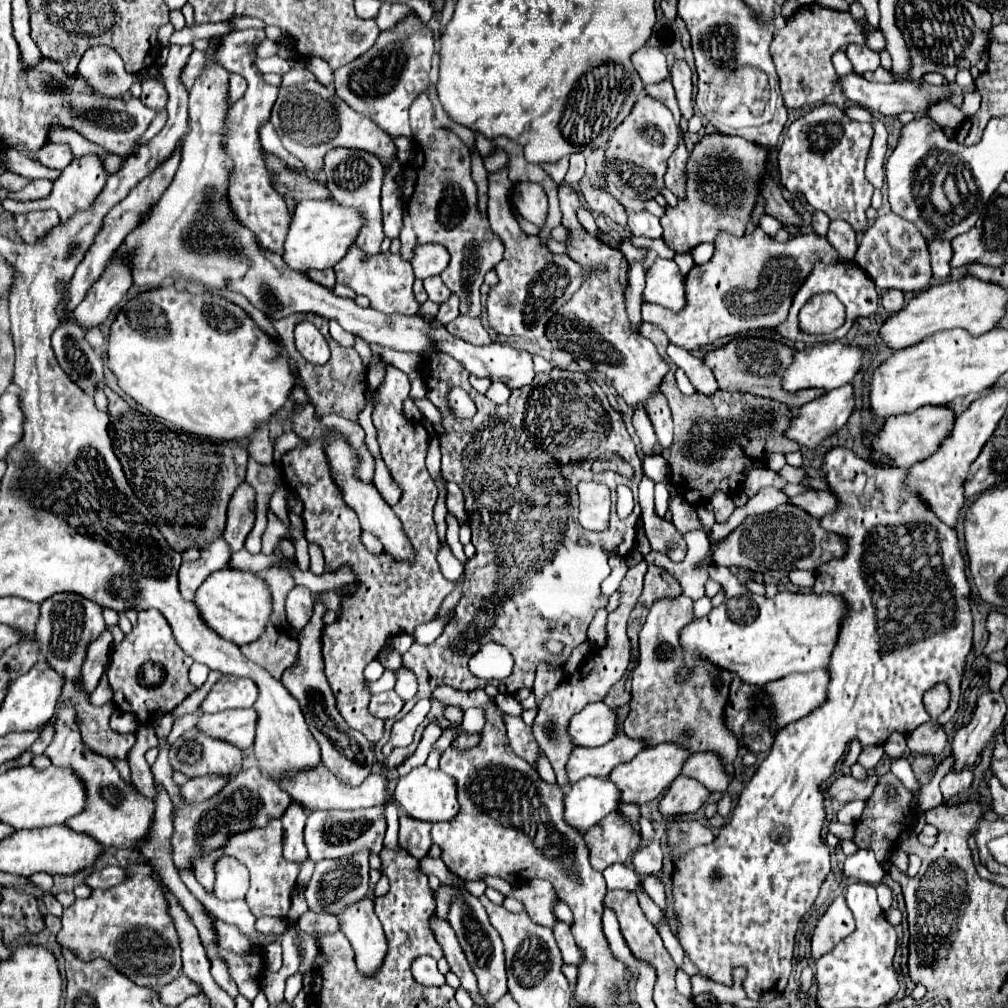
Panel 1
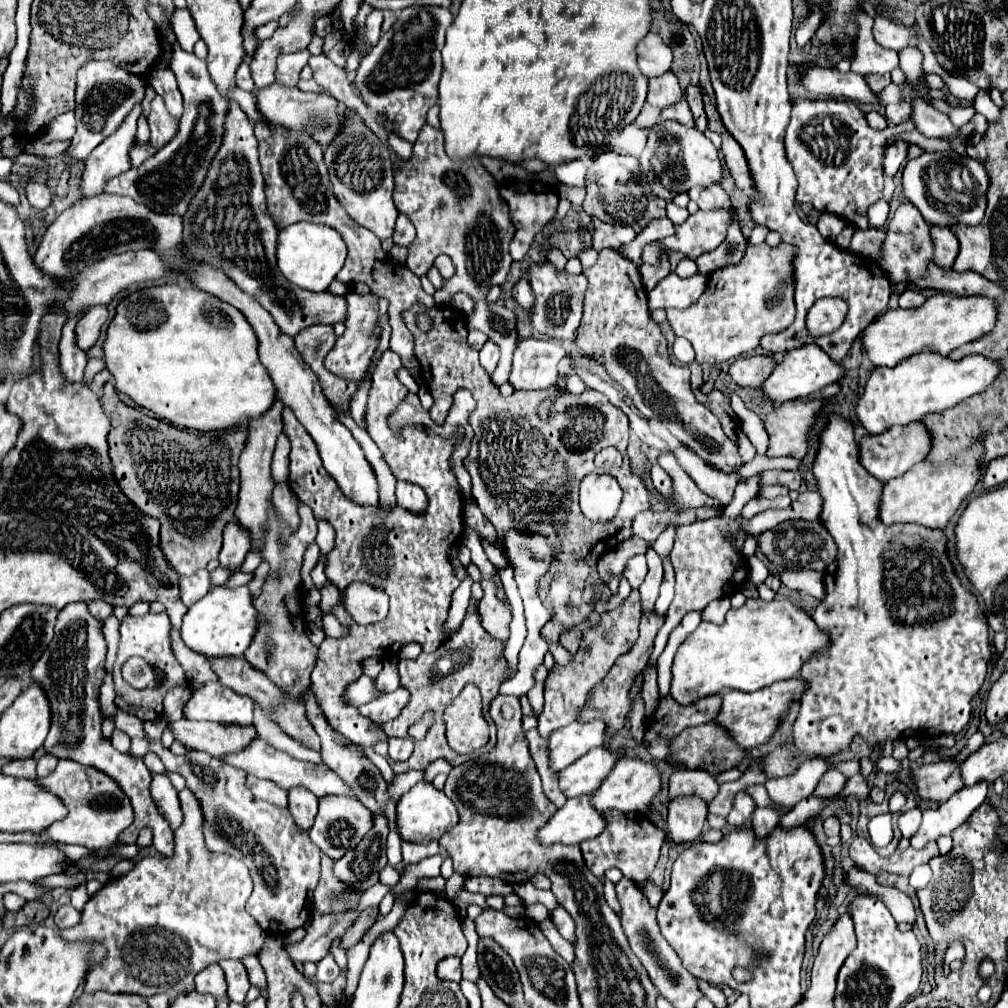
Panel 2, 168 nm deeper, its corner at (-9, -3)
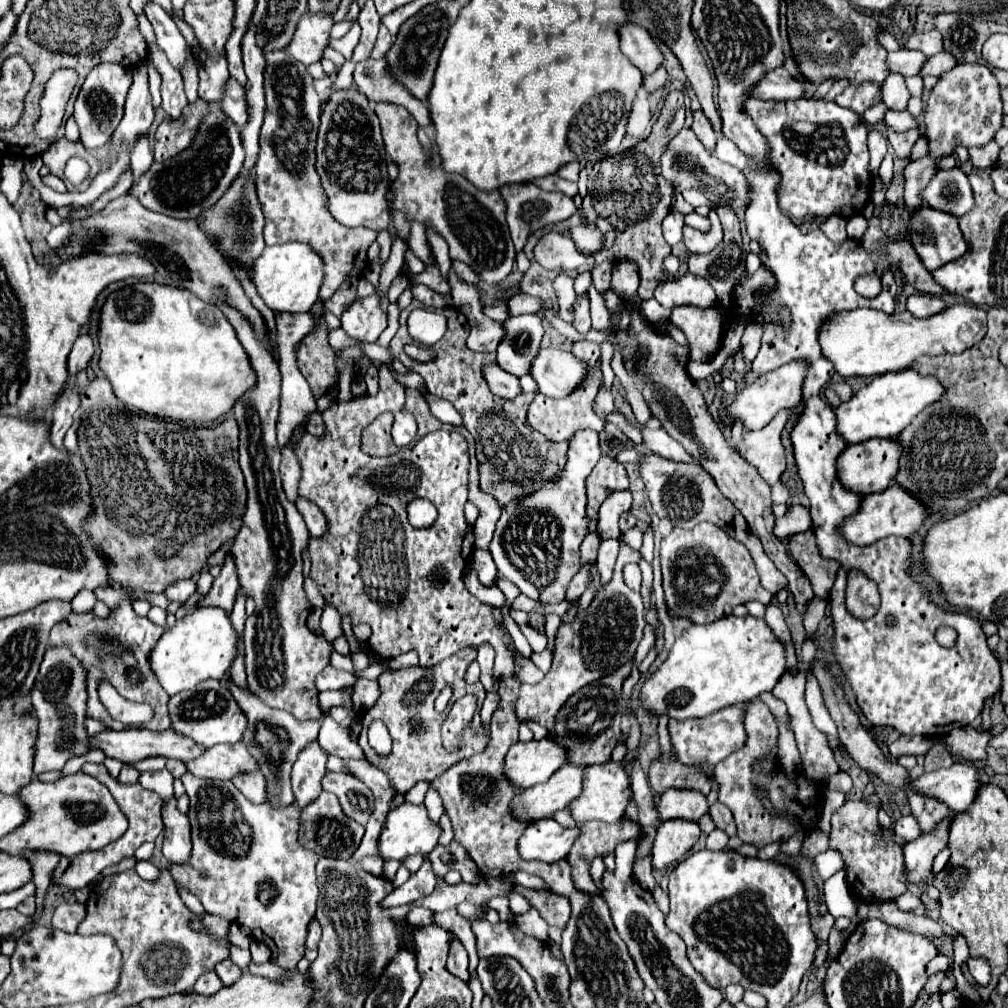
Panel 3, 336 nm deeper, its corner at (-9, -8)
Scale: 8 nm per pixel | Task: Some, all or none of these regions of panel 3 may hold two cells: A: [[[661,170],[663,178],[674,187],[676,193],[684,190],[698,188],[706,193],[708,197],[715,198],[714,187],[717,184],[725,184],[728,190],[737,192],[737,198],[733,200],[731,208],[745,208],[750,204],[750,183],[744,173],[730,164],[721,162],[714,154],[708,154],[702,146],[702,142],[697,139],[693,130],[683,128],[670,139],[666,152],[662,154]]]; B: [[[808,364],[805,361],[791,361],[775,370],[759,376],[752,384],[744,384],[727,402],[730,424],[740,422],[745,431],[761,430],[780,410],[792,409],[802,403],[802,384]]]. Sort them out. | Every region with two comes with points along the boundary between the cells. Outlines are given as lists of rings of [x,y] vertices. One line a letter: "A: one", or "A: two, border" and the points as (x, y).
A: one
B: one

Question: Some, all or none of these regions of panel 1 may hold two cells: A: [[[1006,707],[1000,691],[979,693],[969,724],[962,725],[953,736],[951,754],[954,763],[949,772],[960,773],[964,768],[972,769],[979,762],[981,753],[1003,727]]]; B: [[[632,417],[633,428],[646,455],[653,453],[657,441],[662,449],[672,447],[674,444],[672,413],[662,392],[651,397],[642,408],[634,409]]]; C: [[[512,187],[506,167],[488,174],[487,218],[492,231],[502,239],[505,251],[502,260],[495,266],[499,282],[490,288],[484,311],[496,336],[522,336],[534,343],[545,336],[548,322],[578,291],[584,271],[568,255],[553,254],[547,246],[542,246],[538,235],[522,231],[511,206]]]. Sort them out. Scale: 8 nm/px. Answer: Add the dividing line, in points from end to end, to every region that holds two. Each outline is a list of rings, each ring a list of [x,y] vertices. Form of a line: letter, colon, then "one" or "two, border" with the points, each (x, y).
A: one
B: two, border (642, 407), (651, 421), (651, 426), (657, 440)
C: one

